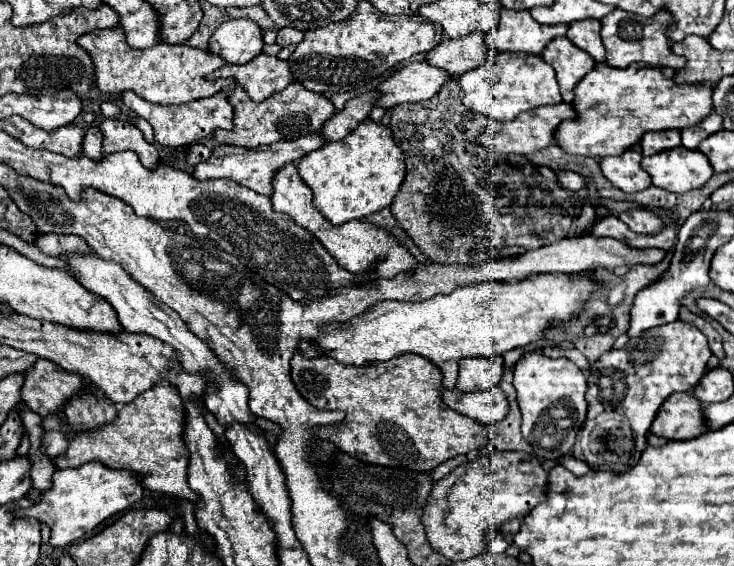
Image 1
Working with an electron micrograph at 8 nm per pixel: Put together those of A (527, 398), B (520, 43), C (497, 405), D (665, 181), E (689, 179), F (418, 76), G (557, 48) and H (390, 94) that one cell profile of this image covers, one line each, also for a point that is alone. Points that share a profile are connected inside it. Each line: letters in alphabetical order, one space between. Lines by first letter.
A
B
C
D E
F H
G

